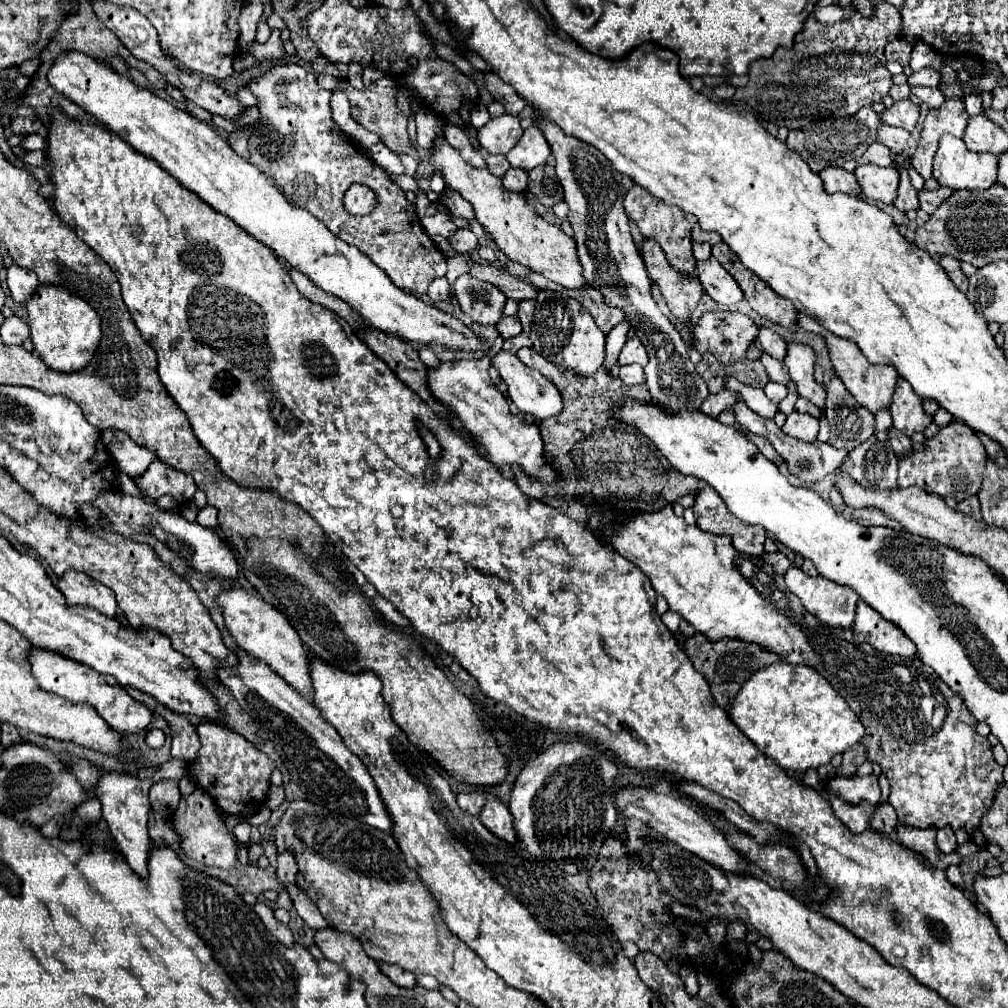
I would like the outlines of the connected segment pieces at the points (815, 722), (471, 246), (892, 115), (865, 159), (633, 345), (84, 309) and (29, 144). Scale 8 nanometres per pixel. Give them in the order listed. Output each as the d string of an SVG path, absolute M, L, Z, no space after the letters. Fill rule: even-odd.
M776 661L756 671L742 685L730 701L730 719L766 757L796 773L830 763L836 753L844 753L864 737L864 727L856 713L820 673L786 661Z
M458 229L450 243L458 253L472 253L478 249L478 239L470 229Z
M904 99L904 101L896 101L892 107L886 107L884 113L880 113L880 119L886 125L912 131L916 121L918 121L918 115L920 115L920 109L912 101Z
M874 143L874 145L858 159L858 165L862 165L862 163L872 163L872 165L878 165L878 167L890 167L890 165L892 165L892 153L888 151L886 145Z
M630 337L626 341L626 345L622 347L620 351L620 359L618 359L620 365L630 365L630 363L638 363L640 367L644 367L648 363L648 355L646 355L646 349L644 345L638 341L638 337Z
M38 285L36 293L26 301L26 309L28 309L26 323L30 327L30 339L34 343L34 351L48 367L64 373L74 373L80 371L94 357L102 335L100 317L84 299L56 285L52 287Z
M26 135L20 143L20 147L24 151L36 151L36 149L44 149L46 143L44 143L44 137L42 135Z

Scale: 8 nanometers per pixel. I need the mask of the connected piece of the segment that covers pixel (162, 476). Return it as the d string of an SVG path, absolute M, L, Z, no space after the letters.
M160 459L152 461L142 475L134 477L134 481L136 481L136 487L144 493L144 497L152 501L156 501L162 495L172 495L178 503L184 503L184 501L190 501L198 489L190 475L178 469L172 469Z

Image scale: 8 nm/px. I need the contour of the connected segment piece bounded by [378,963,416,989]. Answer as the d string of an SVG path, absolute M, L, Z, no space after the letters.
M378 963L378 967L380 967L380 971L382 971L392 983L396 983L396 985L400 985L400 987L412 989L412 985L416 985L414 973L408 973L408 971L404 971L404 969L396 967L396 965L386 965L386 963Z

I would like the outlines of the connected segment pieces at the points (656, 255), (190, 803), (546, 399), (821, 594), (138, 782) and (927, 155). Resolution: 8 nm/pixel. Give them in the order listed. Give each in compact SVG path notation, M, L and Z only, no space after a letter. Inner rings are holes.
M650 237L642 241L642 259L644 265L652 277L652 281L658 285L662 297L666 299L666 305L670 313L684 325L690 323L692 313L696 311L696 305L702 297L702 285L696 277L682 277L676 273L664 251L656 241Z
M196 789L190 797L182 797L174 817L174 827L176 831L182 835L182 849L184 853L206 865L206 867L220 867L220 869L230 869L236 865L236 859L238 859L238 843L236 843L236 837L226 829L226 825L218 819L216 815L216 805L214 801L200 789Z
M498 351L496 355L490 357L490 363L496 367L496 371L500 373L500 377L504 379L504 383L508 385L508 397L512 399L512 403L528 415L534 415L536 419L546 419L552 417L556 413L562 411L562 397L558 393L558 389L544 377L540 375L536 369L526 367L516 353L508 353L508 351Z
M798 567L784 573L786 587L800 597L804 609L832 627L852 627L858 595L824 577L810 577Z
M106 773L100 777L100 783L96 785L98 799L102 803L102 819L108 823L108 829L118 843L122 855L126 857L128 865L138 873L146 875L148 873L148 847L150 847L150 835L148 835L148 813L150 813L150 801L148 801L148 791L152 787L152 779L138 779L126 773Z
M946 99L938 109L930 109L924 121L924 129L918 139L918 149L912 157L912 167L928 179L932 175L932 159L938 149L938 141L944 133L962 137L968 125L968 113L962 99Z

